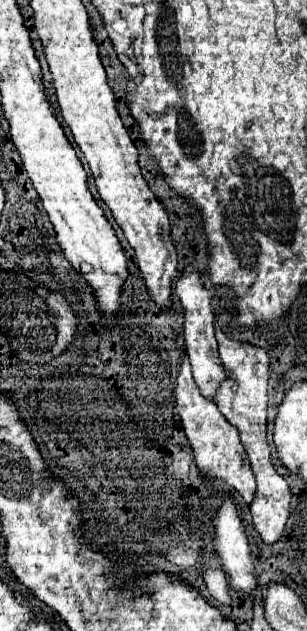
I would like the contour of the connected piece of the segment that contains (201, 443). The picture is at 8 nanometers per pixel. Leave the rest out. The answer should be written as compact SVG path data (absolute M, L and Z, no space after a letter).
M182 352L180 356L180 372L176 378L176 388L174 388L174 396L176 396L176 410L180 414L186 438L190 440L190 446L194 450L194 458L196 464L200 468L202 474L206 476L214 476L214 478L222 478L228 486L232 486L246 504L252 502L254 498L254 490L256 490L256 480L250 468L250 462L246 458L244 446L240 442L240 434L238 428L232 426L222 414L220 410L214 406L212 400L208 400L200 388L194 382L194 376L190 372L190 362L188 362L188 354Z

